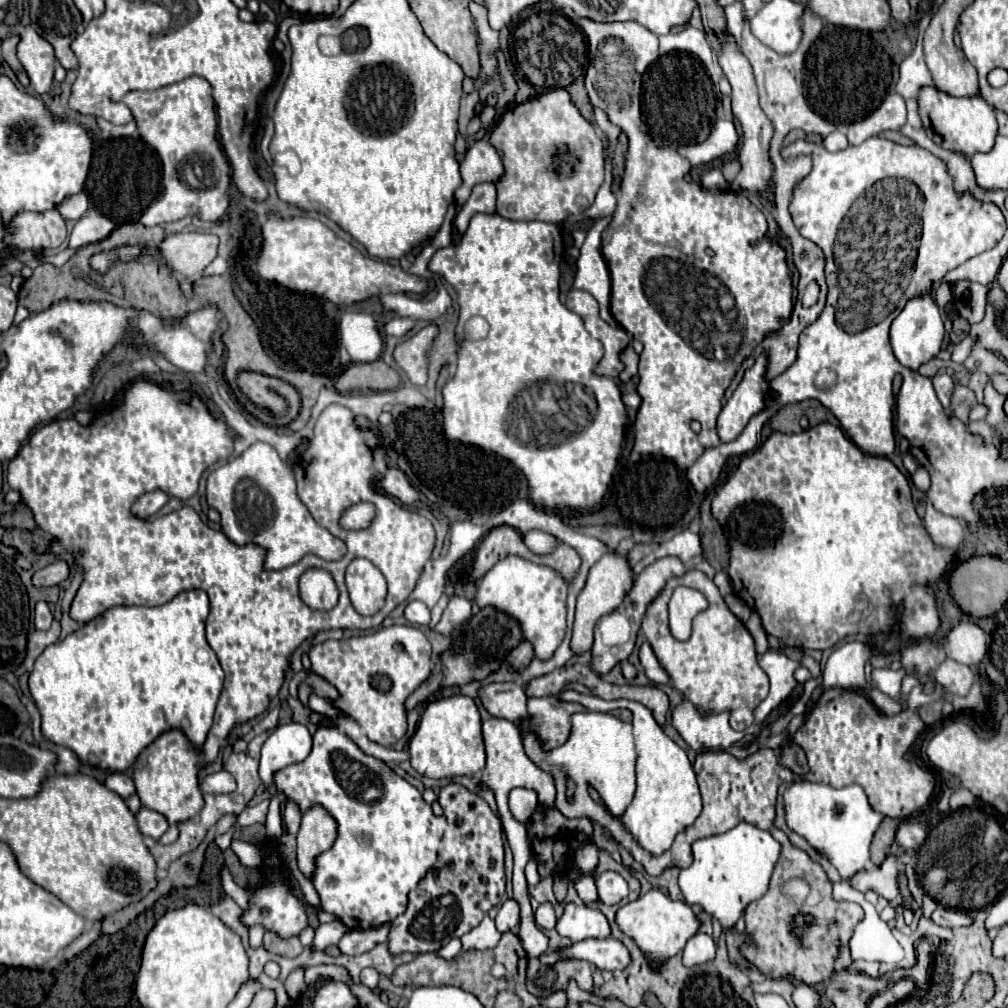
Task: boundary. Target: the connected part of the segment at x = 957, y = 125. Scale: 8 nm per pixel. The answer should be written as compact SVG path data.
M936 84L918 90L918 114L926 134L942 148L972 156L974 152L988 152L994 144L998 124L994 108L982 96L948 96Z

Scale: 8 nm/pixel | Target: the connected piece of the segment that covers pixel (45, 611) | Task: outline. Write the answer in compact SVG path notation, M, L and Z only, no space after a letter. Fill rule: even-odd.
M40 600L36 602L36 614L34 614L34 624L38 630L48 630L50 624L52 624L52 612L50 612L50 606Z

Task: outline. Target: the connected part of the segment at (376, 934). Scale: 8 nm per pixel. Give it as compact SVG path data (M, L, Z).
M378 926L372 930L352 930L348 934L344 934L338 942L338 948L342 954L364 954L370 952L374 946L386 942L388 936L388 926Z

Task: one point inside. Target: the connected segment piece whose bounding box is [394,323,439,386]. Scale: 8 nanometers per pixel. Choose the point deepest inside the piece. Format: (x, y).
(411, 355)

